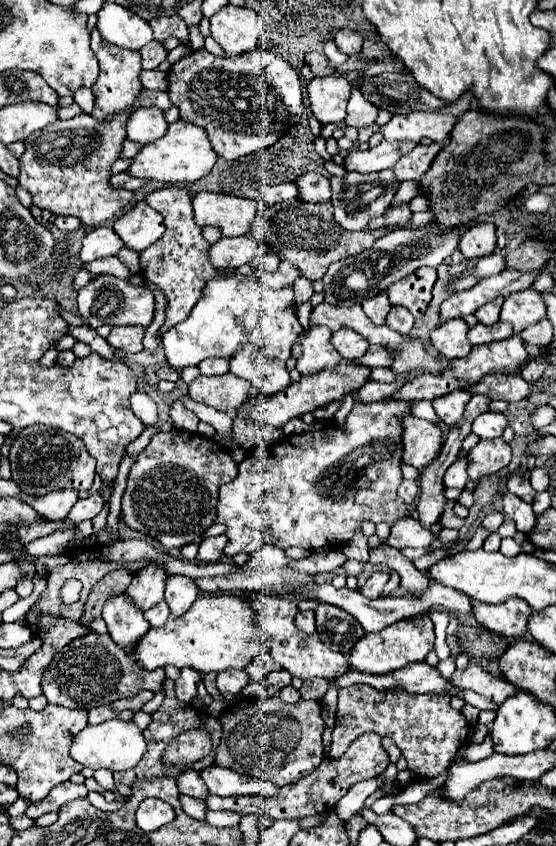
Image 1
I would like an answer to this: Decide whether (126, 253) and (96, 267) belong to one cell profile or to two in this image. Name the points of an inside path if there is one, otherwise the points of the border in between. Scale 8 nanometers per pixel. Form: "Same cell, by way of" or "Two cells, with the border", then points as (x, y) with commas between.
Two cells, with the border (117, 255), (119, 257), (119, 260), (121, 260), (121, 262), (123, 262), (123, 264), (127, 266), (129, 272), (131, 272), (132, 275)

